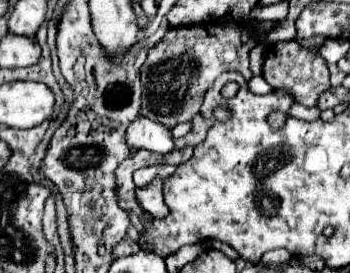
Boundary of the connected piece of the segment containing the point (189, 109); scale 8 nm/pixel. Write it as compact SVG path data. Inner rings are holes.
M215 24L169 28L167 34L147 52L147 60L141 66L141 114L167 128L193 120L193 116L199 114L207 88L211 88L219 74L239 72L245 80L251 78L249 50L253 46L255 42L243 44L239 34Z

